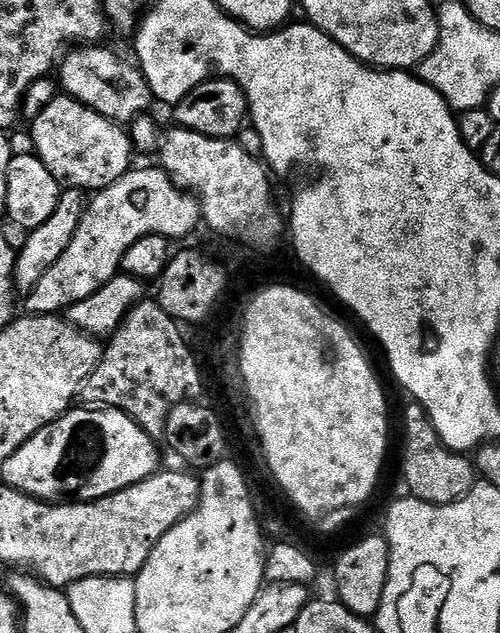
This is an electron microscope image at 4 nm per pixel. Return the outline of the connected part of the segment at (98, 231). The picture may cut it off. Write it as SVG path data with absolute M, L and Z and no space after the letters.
M153 167L153 169L133 168L126 175L122 175L122 179L118 179L118 183L99 190L93 197L96 198L93 201L91 198L87 202L84 218L78 225L74 239L70 239L70 247L66 247L66 251L62 251L62 259L58 259L58 263L54 263L54 267L50 267L50 271L46 271L46 275L42 275L42 279L38 279L32 292L27 294L27 312L29 314L56 315L67 310L69 305L94 295L94 291L98 291L109 279L117 276L121 272L120 264L126 251L130 251L130 247L134 247L134 243L138 243L138 239L143 237L166 237L169 239L184 237L187 233L194 232L196 224L199 226L202 221L200 202L193 194L175 185L168 178L167 173L159 167Z

